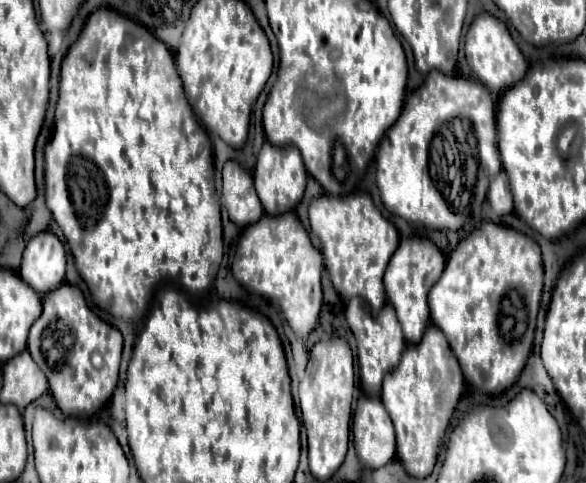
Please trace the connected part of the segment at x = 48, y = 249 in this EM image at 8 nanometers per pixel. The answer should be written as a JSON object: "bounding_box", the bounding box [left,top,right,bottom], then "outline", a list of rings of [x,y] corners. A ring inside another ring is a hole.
{"bounding_box":[19,233,65,297],"outline":[[[37,233],[25,247],[19,269],[21,279],[41,297],[57,289],[65,279],[65,249],[51,233]]]}

